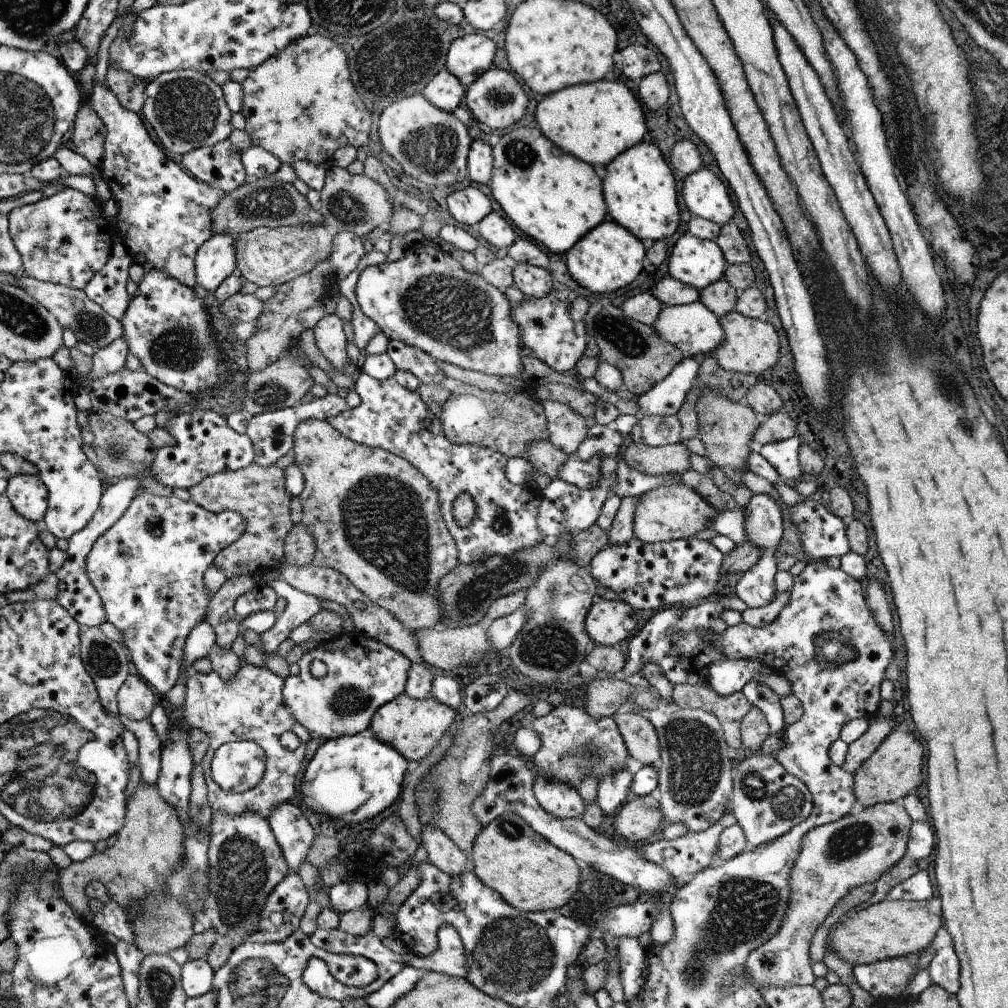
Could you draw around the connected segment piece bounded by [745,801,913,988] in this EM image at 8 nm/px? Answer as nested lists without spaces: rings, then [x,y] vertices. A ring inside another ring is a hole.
[[[896,801],[878,803],[858,814],[810,829],[790,874],[790,902],[778,932],[750,953],[745,971],[760,986],[813,985],[815,976],[809,956],[812,936],[840,898],[852,888],[875,883],[907,854],[908,834],[913,820]]]

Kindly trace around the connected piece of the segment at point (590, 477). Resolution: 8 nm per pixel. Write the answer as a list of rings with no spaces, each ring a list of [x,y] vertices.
[[[598,456],[590,458],[588,462],[582,462],[579,458],[569,457],[560,466],[557,478],[574,484],[578,488],[592,488],[600,480],[600,476],[602,476],[600,464],[602,464],[602,460]]]

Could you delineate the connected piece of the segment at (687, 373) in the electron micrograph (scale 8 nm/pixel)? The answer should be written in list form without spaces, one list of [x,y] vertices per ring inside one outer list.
[[[683,357],[674,370],[652,390],[638,396],[640,416],[674,416],[682,408],[686,395],[696,384],[700,364]]]

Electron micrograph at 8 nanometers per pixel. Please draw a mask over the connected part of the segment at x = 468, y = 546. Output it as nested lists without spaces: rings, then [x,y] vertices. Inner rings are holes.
[[[361,369],[356,374],[355,391],[361,399],[358,407],[349,408],[328,418],[340,434],[354,442],[387,450],[405,458],[436,488],[440,512],[456,548],[459,564],[482,562],[490,556],[510,556],[518,550],[528,550],[551,540],[538,528],[538,506],[541,490],[527,484],[515,485],[506,478],[508,457],[493,448],[458,445],[450,442],[442,432],[440,418],[428,410],[418,390],[408,390],[398,384],[395,376],[376,380]],[[462,492],[468,492],[476,504],[476,514],[470,526],[458,526],[452,520],[451,503]]]

